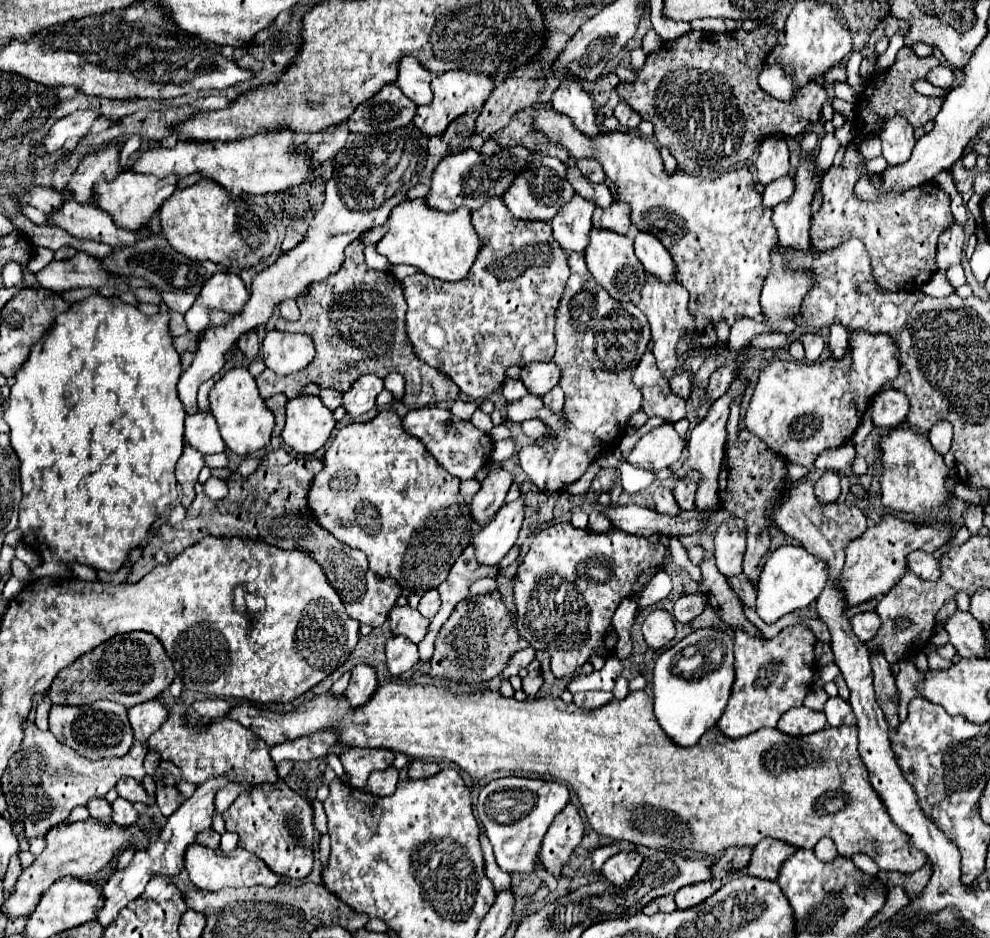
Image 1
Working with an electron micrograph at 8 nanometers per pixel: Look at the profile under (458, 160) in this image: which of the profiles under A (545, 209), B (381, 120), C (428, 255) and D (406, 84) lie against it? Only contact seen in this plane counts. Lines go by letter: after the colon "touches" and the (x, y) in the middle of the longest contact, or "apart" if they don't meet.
A: touches (515, 179)
B: apart
C: touches (446, 211)
D: apart

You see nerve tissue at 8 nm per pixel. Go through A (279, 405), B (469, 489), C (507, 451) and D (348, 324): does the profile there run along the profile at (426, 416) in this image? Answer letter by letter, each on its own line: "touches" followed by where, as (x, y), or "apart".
A: apart
B: touches (468, 479)
C: touches (492, 450)
D: touches (422, 406)

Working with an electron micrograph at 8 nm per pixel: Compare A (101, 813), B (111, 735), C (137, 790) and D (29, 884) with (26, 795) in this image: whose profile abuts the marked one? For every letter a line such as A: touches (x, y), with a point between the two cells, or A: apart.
A: touches (94, 797)
B: touches (85, 756)
C: touches (128, 776)
D: touches (54, 826)

